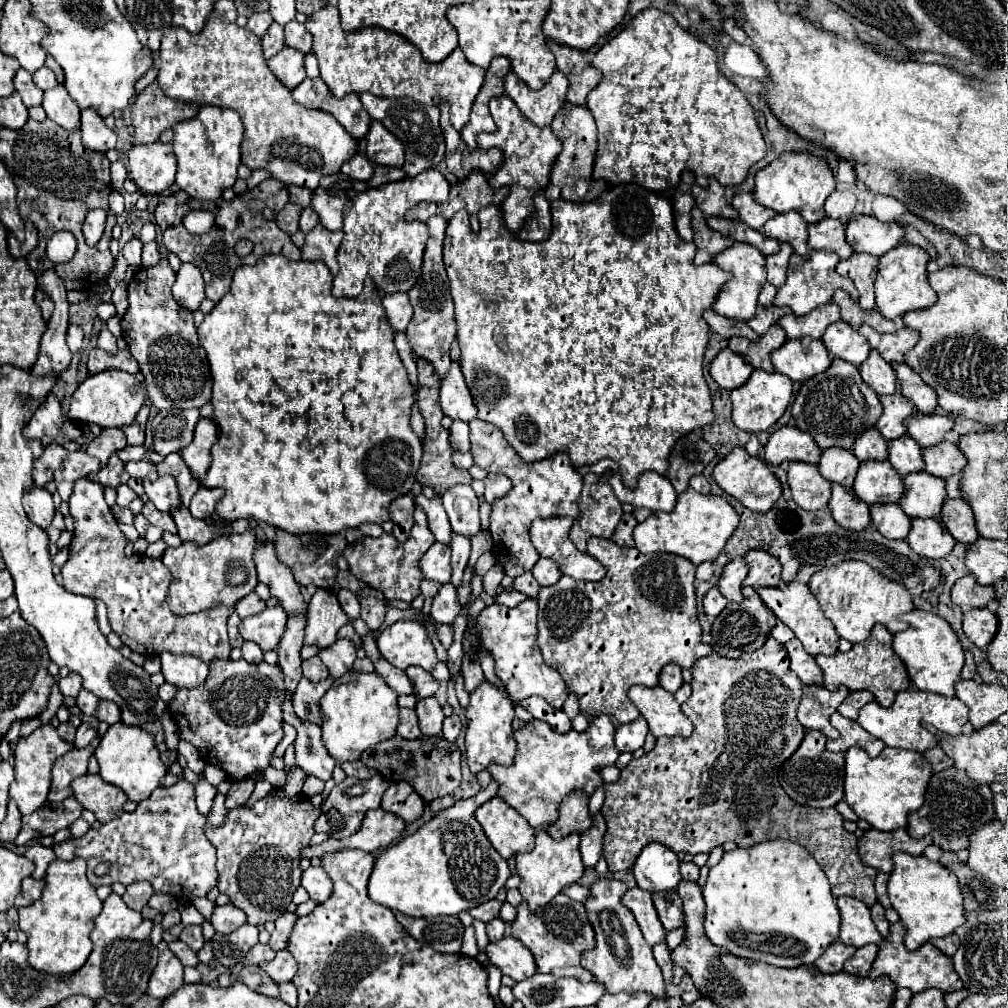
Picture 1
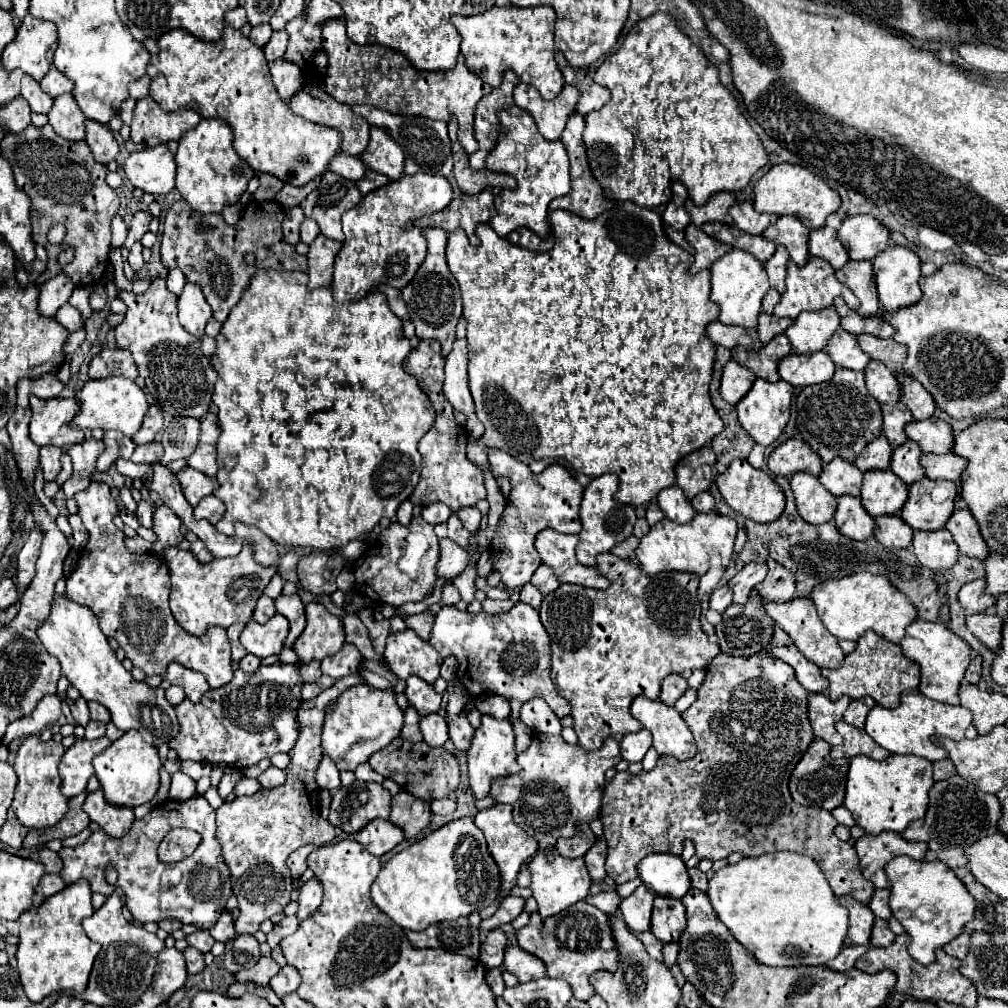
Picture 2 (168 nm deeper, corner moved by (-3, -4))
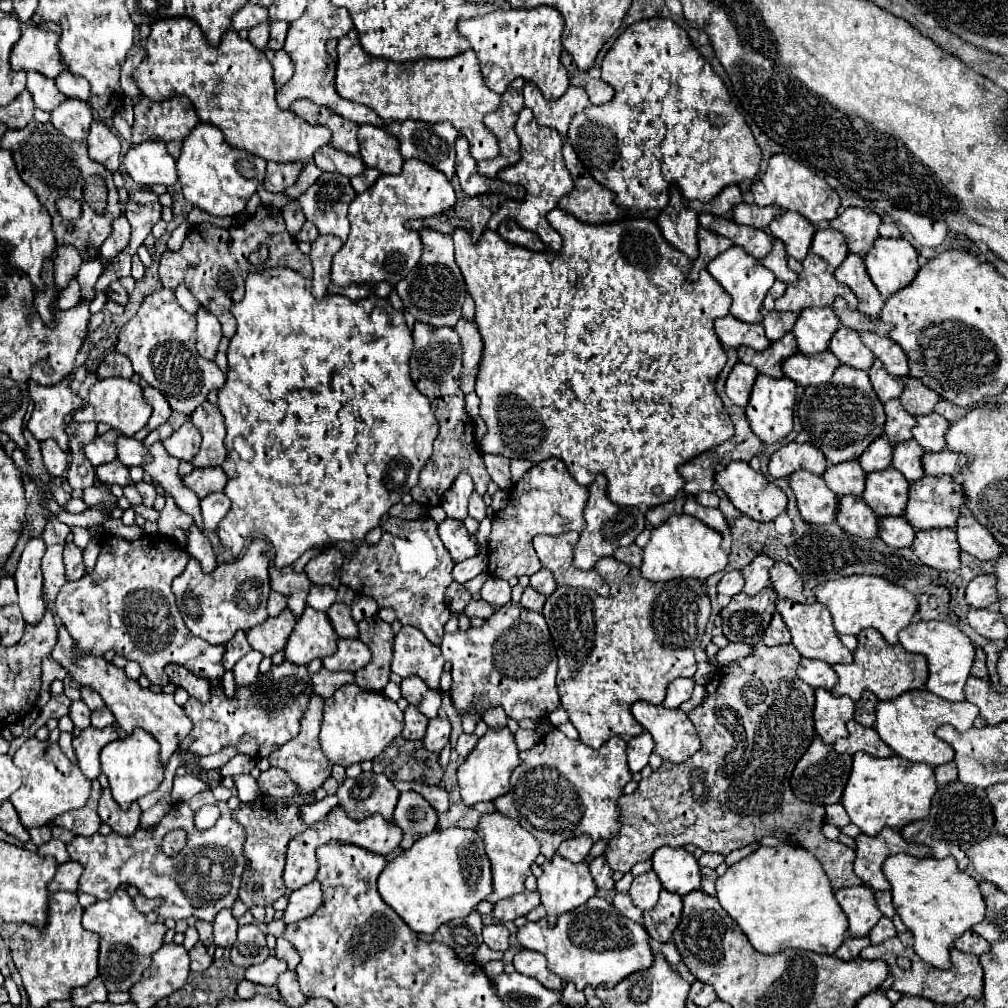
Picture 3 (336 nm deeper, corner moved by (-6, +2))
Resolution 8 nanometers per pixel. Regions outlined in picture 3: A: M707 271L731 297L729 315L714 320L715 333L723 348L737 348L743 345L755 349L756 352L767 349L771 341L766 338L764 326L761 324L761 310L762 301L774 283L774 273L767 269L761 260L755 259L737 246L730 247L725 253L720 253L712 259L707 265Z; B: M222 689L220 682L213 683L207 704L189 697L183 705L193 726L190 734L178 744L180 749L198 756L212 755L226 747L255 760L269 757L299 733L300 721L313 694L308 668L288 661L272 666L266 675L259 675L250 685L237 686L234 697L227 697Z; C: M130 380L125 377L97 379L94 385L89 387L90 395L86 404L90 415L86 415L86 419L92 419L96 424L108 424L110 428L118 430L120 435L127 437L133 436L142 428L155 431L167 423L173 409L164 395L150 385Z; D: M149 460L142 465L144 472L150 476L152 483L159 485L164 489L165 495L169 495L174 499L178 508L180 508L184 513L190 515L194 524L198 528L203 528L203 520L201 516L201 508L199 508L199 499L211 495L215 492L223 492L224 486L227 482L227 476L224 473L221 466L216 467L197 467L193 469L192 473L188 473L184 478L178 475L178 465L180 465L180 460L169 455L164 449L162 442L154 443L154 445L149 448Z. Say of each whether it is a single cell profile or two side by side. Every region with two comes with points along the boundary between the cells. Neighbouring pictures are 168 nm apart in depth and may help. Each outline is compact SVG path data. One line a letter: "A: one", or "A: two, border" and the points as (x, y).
A: two, border (729, 314), (742, 321), (760, 323)
B: one
C: two, border (143, 385), (143, 399), (150, 408), (150, 416), (145, 427)
D: two, border (183, 478), (183, 482), (199, 498)

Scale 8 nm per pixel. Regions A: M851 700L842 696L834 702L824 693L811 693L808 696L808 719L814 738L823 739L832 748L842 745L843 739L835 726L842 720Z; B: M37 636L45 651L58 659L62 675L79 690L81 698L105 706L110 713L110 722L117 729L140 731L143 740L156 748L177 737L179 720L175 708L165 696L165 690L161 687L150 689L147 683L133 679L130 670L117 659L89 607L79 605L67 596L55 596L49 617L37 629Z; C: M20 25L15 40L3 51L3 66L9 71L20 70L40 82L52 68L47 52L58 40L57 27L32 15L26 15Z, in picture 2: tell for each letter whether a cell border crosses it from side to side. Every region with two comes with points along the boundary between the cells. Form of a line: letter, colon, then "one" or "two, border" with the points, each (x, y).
A: one
B: one
C: one

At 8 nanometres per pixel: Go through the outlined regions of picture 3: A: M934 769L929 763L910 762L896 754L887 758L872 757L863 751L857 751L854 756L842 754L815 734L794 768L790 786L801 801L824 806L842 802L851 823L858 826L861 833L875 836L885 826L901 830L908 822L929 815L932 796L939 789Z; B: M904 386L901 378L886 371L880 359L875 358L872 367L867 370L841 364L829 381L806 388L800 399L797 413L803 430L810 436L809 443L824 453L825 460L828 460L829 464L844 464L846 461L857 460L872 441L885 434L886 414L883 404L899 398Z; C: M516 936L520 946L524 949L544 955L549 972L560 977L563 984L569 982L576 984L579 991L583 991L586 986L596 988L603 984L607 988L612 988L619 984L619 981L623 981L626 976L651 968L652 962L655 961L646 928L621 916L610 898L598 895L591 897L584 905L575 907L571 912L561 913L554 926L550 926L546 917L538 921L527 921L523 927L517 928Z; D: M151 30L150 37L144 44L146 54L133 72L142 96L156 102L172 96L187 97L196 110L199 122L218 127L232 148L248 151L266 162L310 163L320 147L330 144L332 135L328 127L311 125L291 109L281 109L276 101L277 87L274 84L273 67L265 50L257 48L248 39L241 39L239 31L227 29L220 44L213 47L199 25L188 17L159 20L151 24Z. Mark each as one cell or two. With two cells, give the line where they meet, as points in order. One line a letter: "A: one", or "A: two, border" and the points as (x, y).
A: two, border (853, 756), (849, 776), (840, 797), (841, 801)
B: two, border (867, 370), (871, 387), (877, 398), (883, 403)
C: one
D: one

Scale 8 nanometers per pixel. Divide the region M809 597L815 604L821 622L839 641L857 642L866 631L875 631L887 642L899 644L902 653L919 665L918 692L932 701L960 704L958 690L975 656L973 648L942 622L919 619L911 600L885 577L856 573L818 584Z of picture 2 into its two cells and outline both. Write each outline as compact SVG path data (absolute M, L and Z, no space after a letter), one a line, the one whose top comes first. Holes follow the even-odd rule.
M866 572L818 584L809 597L821 622L839 641L857 642L870 630L887 642L898 644L905 637L905 628L918 618L915 606L904 593L885 577Z
M916 618L905 628L905 637L898 643L908 659L915 661L920 668L920 685L918 692L932 701L949 705L960 704L958 695L967 668L975 656L973 648L967 641L955 634L942 622L923 621Z

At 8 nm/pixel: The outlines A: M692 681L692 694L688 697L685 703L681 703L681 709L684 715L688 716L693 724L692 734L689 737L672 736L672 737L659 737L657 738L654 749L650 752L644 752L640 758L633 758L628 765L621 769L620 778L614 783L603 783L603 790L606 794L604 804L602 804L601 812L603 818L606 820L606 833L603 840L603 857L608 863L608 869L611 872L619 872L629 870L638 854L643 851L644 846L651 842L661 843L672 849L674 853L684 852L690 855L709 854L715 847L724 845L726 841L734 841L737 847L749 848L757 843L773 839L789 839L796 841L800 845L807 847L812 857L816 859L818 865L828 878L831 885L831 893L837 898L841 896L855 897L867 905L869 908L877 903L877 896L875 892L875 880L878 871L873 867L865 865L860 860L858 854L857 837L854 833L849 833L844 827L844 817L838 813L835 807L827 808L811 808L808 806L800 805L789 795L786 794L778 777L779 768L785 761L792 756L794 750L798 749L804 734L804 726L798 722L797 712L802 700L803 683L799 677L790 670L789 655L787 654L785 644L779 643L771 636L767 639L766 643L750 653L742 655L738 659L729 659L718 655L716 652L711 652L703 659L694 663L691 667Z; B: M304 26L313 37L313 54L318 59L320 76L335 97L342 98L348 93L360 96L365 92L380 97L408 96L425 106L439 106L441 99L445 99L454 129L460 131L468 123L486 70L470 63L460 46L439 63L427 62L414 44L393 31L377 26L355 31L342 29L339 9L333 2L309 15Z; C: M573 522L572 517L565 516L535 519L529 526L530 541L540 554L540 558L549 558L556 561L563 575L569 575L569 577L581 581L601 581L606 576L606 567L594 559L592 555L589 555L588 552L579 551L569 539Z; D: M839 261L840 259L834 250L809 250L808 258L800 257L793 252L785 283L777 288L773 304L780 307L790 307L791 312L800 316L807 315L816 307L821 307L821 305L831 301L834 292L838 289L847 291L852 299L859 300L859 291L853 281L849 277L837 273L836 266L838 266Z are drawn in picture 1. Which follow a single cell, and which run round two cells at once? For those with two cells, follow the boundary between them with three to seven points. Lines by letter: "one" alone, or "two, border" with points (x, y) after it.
A: one
B: one
C: one
D: one

